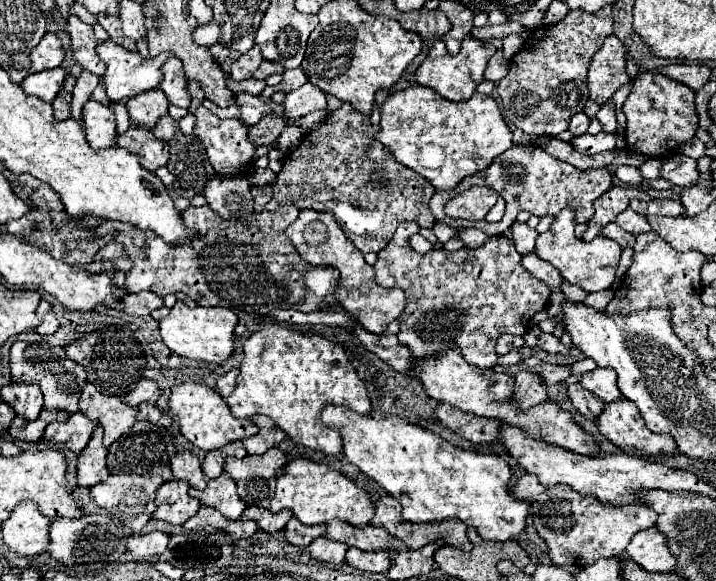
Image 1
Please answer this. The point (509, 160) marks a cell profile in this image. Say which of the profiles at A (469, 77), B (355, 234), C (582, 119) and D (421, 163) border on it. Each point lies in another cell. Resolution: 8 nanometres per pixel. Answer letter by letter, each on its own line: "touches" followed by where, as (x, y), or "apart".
A: apart
B: touches (429, 207)
C: apart
D: touches (478, 172)

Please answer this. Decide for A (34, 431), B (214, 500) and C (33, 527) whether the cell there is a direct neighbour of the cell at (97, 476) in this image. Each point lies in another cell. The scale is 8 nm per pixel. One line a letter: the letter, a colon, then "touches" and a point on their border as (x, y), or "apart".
A: apart
B: apart
C: apart

